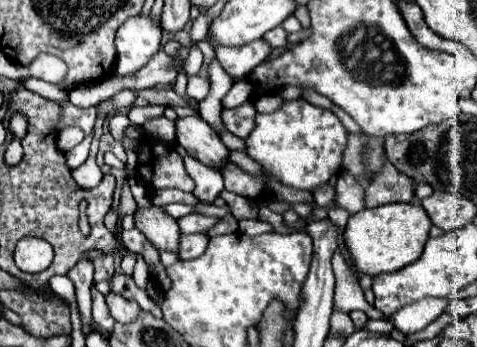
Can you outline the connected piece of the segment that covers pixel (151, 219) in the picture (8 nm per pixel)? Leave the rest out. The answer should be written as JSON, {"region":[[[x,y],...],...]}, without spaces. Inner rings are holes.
{"region":[[[162,208],[136,210],[136,228],[150,240],[150,244],[160,252],[180,250],[180,228],[174,218],[162,212]]]}

